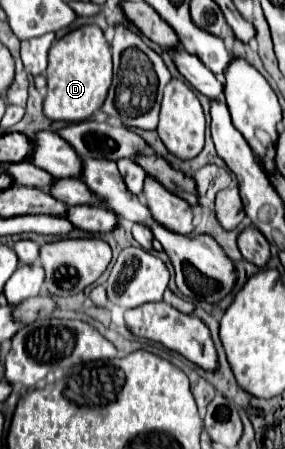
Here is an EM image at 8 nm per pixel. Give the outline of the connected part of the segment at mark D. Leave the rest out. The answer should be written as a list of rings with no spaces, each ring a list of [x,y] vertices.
[[[95,24],[79,26],[59,38],[49,50],[47,76],[47,98],[43,104],[45,116],[63,122],[87,120],[95,110],[101,108],[107,90],[111,86],[111,48],[103,32]]]

